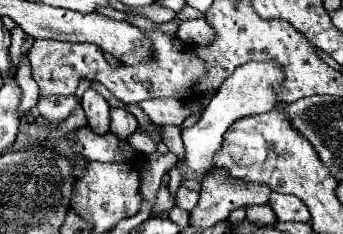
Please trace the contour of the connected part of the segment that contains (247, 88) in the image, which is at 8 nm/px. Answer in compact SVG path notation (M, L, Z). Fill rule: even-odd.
M244 63L240 65L216 91L216 95L210 99L208 107L204 109L198 123L190 129L182 129L182 141L184 141L184 165L188 171L212 171L214 169L214 155L222 149L224 133L232 123L236 123L242 117L248 115L260 115L268 113L270 107L278 101L274 93L274 85L282 83L284 73L276 63Z

